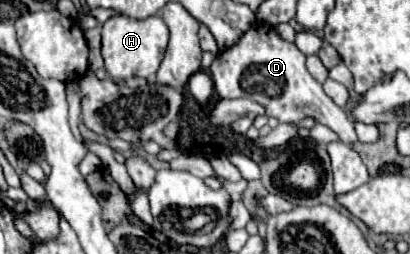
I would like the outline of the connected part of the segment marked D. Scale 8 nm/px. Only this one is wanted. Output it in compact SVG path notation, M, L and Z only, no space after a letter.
M257 24L257 26L249 28L235 46L231 46L229 50L223 50L213 60L209 72L211 72L211 78L215 74L215 92L221 98L249 98L249 100L255 100L255 102L259 102L267 108L267 116L275 116L275 118L279 118L279 122L299 122L301 118L311 116L317 122L329 126L333 132L337 132L337 136L345 144L353 144L357 140L357 134L355 134L355 128L353 128L353 122L349 120L349 116L339 106L333 104L333 100L323 92L321 84L317 80L313 80L311 74L307 72L305 54L295 44L285 42L271 26Z

